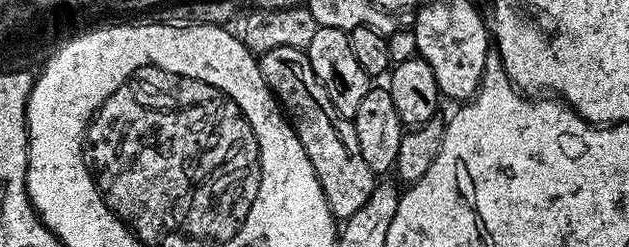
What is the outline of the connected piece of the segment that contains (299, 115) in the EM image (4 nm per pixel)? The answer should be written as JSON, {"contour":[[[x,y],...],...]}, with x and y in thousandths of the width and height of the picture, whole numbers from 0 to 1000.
{"contour":[[[442,186],[413,215],[412,255],[424,348],[439,389],[475,575],[482,575],[488,640],[494,640],[494,672],[507,721],[526,866],[542,899],[558,883],[558,866],[590,802],[596,741],[596,704],[571,607],[571,559],[564,559],[560,482],[526,429],[520,364],[514,364],[507,316],[501,316],[501,283],[494,283],[490,206]]]}

